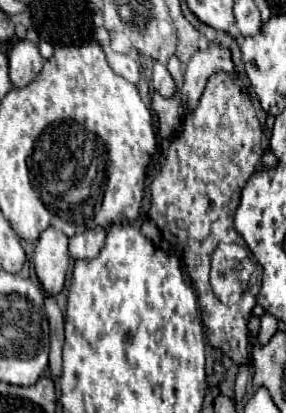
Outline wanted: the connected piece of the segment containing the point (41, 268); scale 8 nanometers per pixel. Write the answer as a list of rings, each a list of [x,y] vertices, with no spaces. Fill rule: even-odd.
[[[52,226],[46,228],[36,240],[36,250],[32,256],[34,270],[46,294],[56,296],[64,288],[68,262],[68,236]]]

